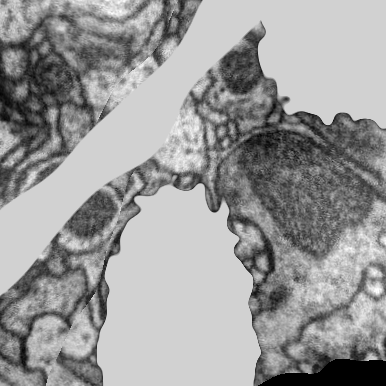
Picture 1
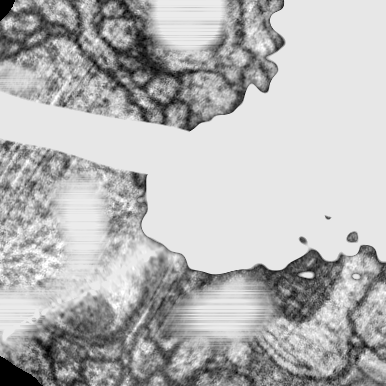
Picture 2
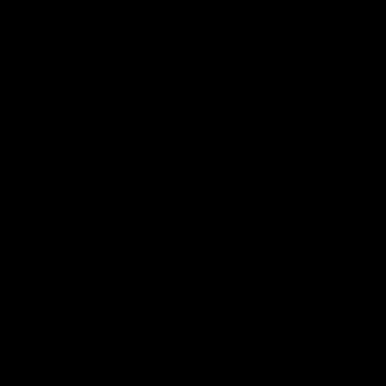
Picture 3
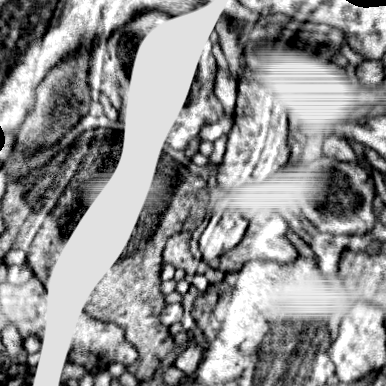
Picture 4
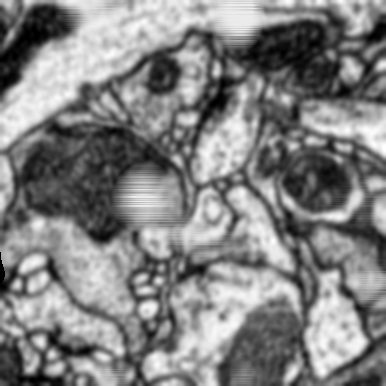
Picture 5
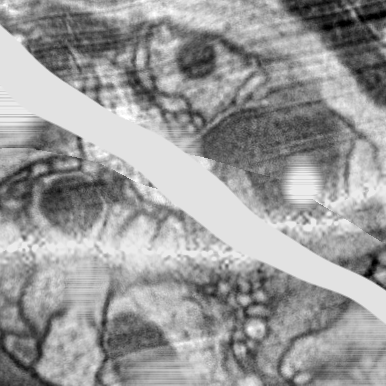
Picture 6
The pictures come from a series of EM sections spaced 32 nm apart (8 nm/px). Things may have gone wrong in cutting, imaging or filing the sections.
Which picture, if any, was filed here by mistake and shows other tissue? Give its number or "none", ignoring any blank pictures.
2

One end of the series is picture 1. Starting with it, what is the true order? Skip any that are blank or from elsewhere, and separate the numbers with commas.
1, 4, 6, 5

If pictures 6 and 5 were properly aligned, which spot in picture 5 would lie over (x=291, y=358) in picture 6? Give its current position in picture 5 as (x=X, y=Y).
(x=115, y=338)

